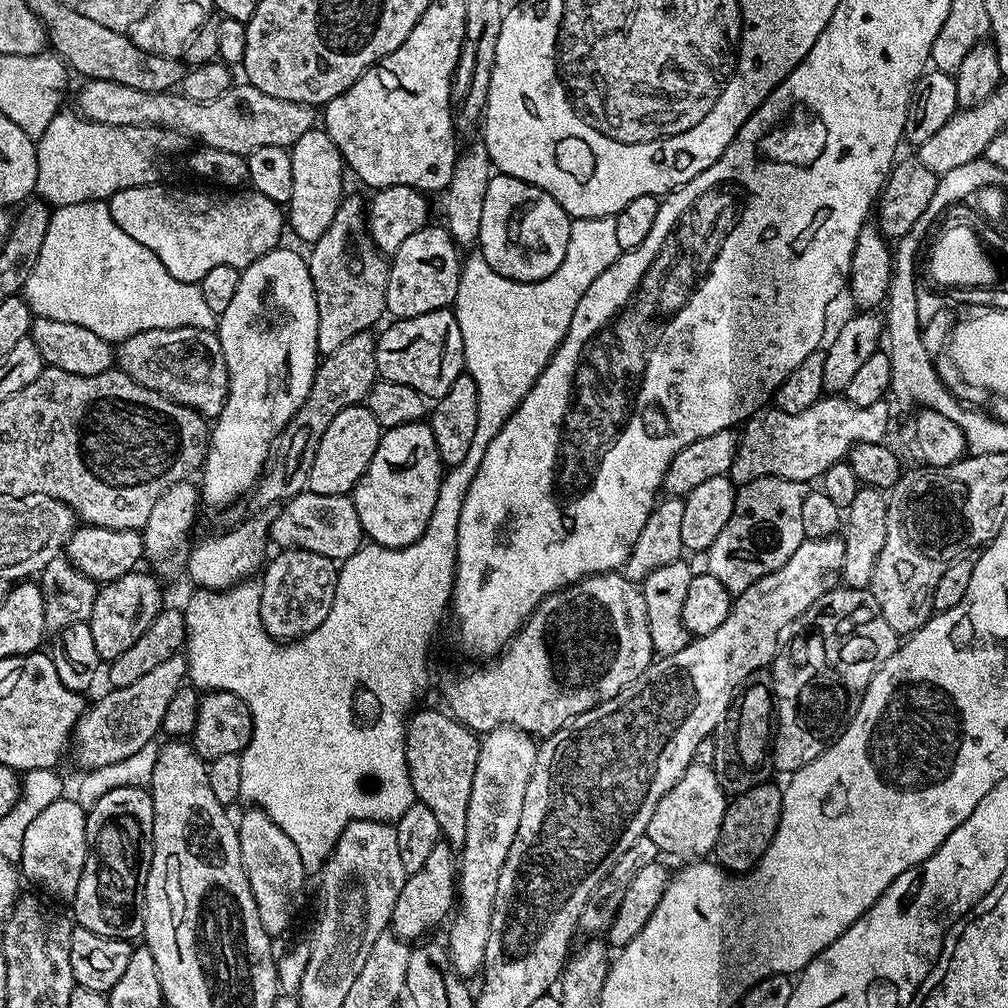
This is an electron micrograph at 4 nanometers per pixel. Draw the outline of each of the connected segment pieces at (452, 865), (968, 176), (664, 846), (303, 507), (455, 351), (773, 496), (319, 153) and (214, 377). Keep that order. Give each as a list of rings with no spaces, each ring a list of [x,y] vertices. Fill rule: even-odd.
[[[441,842],[436,844],[434,850],[426,857],[426,863],[405,879],[402,894],[398,894],[398,902],[394,902],[391,935],[405,942],[419,941],[423,932],[435,924],[443,925],[449,919],[457,900],[458,856],[453,845]]]
[[[981,158],[974,162],[966,162],[966,166],[958,166],[958,170],[950,170],[939,177],[934,198],[930,198],[930,206],[926,206],[926,214],[914,222],[914,230],[903,236],[898,242],[894,252],[894,271],[892,273],[892,286],[888,293],[886,309],[886,340],[900,340],[900,364],[908,368],[908,364],[924,364],[924,349],[920,348],[920,341],[916,340],[916,308],[913,303],[911,263],[913,248],[916,248],[921,232],[924,232],[924,224],[927,224],[929,217],[936,213],[937,209],[943,208],[949,201],[957,201],[957,196],[963,196],[969,189],[976,188],[977,184],[983,184],[987,180],[1000,180],[1000,172],[996,172],[995,166],[988,159]],[[896,324],[904,324],[904,328],[896,328]]]
[[[693,764],[670,786],[670,790],[654,806],[647,835],[665,856],[677,856],[680,862],[691,862],[708,855],[715,849],[722,818],[728,809],[729,797],[720,784],[720,776],[713,766]]]
[[[305,490],[283,505],[273,522],[270,540],[280,550],[301,548],[343,562],[362,547],[366,537],[362,522],[358,522],[358,510],[354,510],[351,495],[314,494]]]
[[[439,308],[426,314],[406,316],[391,321],[393,324],[376,336],[376,375],[390,382],[411,386],[429,401],[435,402],[450,390],[454,378],[464,372],[462,330],[458,330],[455,311]]]
[[[763,476],[743,485],[736,493],[734,514],[726,522],[726,530],[708,547],[708,572],[733,594],[744,592],[766,574],[777,572],[798,550],[804,539],[802,502],[810,488],[802,480],[783,480]]]
[[[316,126],[302,134],[302,138],[292,144],[290,151],[294,166],[294,194],[290,194],[286,205],[286,224],[298,239],[314,242],[322,238],[322,234],[326,234],[326,226],[334,222],[334,214],[346,192],[346,165],[338,146],[334,146],[327,132]]]
[[[163,328],[162,330],[142,330],[130,338],[119,341],[114,348],[114,364],[119,371],[126,373],[134,382],[154,390],[179,404],[185,404],[205,418],[214,418],[228,400],[228,371],[226,358],[222,354],[219,335],[201,328]]]

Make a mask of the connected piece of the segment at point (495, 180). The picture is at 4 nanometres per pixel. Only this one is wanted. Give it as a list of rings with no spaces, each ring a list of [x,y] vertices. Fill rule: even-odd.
[[[494,174],[490,186],[486,186],[486,203],[482,205],[478,251],[495,272],[506,278],[541,280],[562,266],[566,246],[570,246],[572,222],[567,210],[538,186],[513,176]]]

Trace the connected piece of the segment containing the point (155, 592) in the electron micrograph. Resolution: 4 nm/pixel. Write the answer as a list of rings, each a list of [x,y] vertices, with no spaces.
[[[140,571],[122,574],[122,578],[99,585],[96,589],[94,610],[90,610],[90,618],[86,622],[101,661],[110,662],[118,658],[118,654],[126,654],[126,650],[130,650],[130,646],[134,646],[134,642],[146,634],[146,626],[150,626],[150,622],[154,622],[165,607],[161,581],[151,571]]]

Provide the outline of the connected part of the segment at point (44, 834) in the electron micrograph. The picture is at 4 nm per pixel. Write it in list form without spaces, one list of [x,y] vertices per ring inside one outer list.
[[[66,796],[56,800],[24,832],[20,870],[25,879],[32,879],[60,898],[75,899],[81,882],[85,858],[88,856],[88,839],[85,822],[87,811],[74,798]]]

